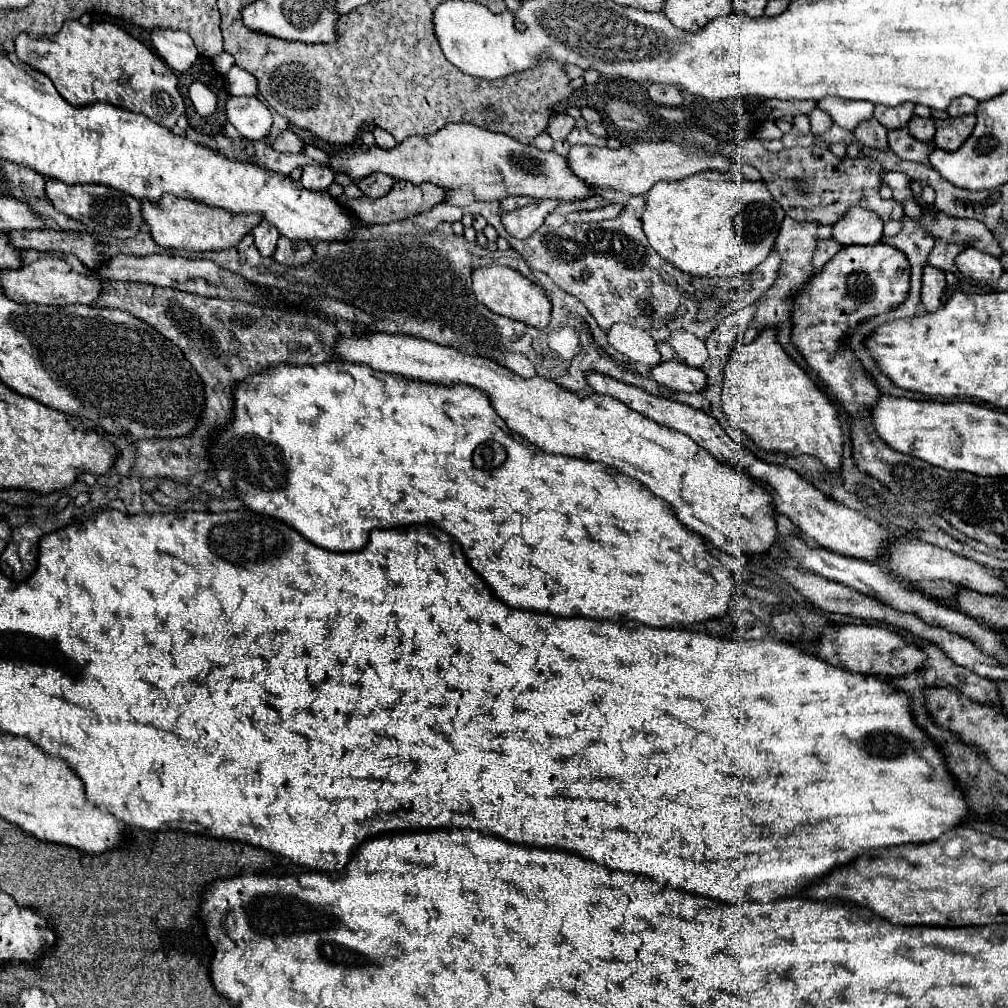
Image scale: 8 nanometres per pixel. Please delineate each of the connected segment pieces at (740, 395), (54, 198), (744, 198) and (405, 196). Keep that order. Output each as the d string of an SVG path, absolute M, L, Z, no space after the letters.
M763 329L751 343L737 339L731 347L729 361L723 369L723 413L729 417L733 427L747 431L747 435L765 451L781 451L785 455L813 455L821 459L829 473L837 473L841 467L843 431L839 423L837 407L829 397L811 381L811 377L785 353L777 341L777 329Z
M51 179L45 183L45 193L51 199L53 207L77 221L81 221L91 233L111 239L125 239L135 237L135 233L141 229L143 219L139 213L139 201L119 189L107 187L107 185L93 185L93 183L77 183L67 185L59 179Z
M701 171L681 181L659 181L647 191L645 201L641 223L651 247L671 265L695 277L735 277L749 273L771 253L779 225L785 217L781 205L771 197L763 181L755 183L719 171Z
M398 180L385 197L377 199L365 196L359 199L339 197L337 201L351 211L355 221L373 225L373 223L391 223L391 221L401 221L401 219L413 217L415 213L421 213L423 209L431 209L433 205L441 203L443 199L445 199L445 191L441 187L437 187L437 185L433 185L433 183L423 183L423 185L417 186L409 183L409 181Z

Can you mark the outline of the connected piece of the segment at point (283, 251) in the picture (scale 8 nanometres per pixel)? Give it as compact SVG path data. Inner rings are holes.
M281 235L273 257L275 257L275 261L279 261L283 265L301 265L313 257L313 249L307 241L293 241L293 239L287 239Z

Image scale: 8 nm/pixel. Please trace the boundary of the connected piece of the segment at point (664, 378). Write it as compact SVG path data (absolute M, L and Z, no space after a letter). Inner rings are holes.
M667 361L667 363L659 363L657 367L651 369L651 377L665 385L667 389L673 391L687 391L687 393L695 393L701 391L707 385L707 375L705 371L697 369L697 367L689 367L681 361Z

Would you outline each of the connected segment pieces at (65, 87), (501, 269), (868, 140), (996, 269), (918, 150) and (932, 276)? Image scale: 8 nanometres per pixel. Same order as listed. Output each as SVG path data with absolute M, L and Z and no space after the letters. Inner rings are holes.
M65 21L55 35L35 37L21 33L15 41L15 53L21 61L51 77L57 91L75 107L105 101L133 113L143 113L165 129L173 129L185 111L175 73L141 41L113 23L93 21L81 25L79 21Z
M493 265L493 267L479 267L473 271L473 293L475 297L487 305L493 313L499 313L509 319L523 321L527 325L533 325L537 329L547 327L549 315L551 315L551 303L545 295L545 291L535 285L531 279L523 277L519 271L505 267L505 265Z
M871 117L867 121L861 121L855 127L853 133L857 135L857 139L861 143L865 143L869 147L883 147L883 145L887 145L887 129L875 117Z
M975 247L963 249L955 257L955 265L957 265L959 273L963 273L965 277L971 277L971 279L977 279L977 281L997 281L1003 273L1003 267L997 257L981 253Z
M905 127L889 131L889 145L901 159L923 165L929 163L929 155L935 149L933 141L919 141Z
M929 267L923 271L923 307L931 313L941 307L941 295L945 289L945 271Z

